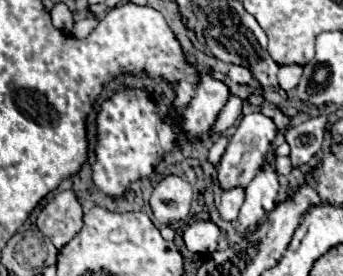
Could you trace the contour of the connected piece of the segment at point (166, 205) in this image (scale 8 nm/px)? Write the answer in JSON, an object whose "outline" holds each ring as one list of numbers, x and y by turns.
{"outline":[[168,175,154,187,154,193,150,197,150,207,158,223,172,225,188,217,190,201,192,201,190,185,176,175]]}

